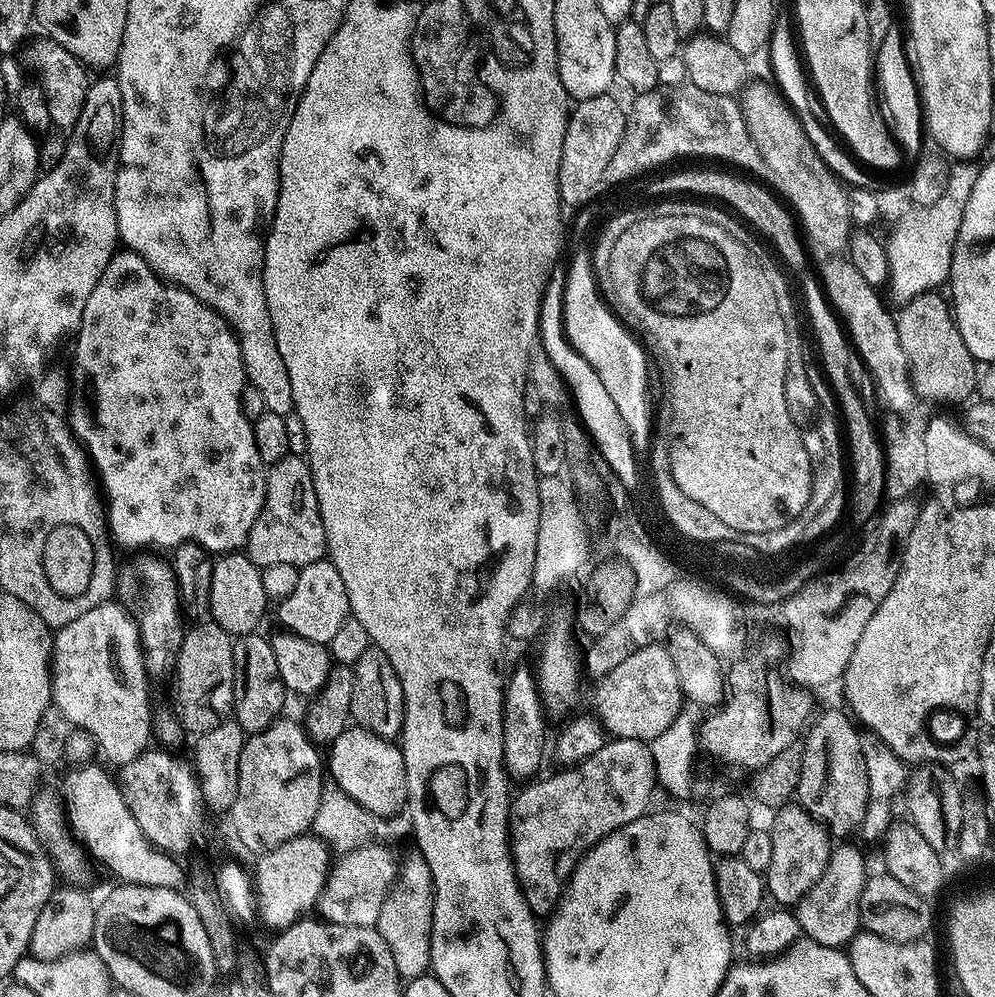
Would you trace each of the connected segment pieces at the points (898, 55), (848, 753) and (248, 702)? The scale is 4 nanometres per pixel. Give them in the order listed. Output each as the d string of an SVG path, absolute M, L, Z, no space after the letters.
M893 24L881 49L874 53L874 70L878 90L882 92L883 107L891 124L891 133L902 147L903 153L911 158L921 153L922 134L924 135L924 119L922 101L919 97L918 82L908 55L906 42L902 40L900 26Z
M832 708L829 712L824 712L816 721L811 721L812 729L809 730L808 736L803 737L804 741L804 753L802 754L802 774L798 778L798 786L796 787L795 799L798 801L801 808L812 816L812 819L817 824L823 826L829 837L835 838L835 836L844 836L840 838L848 838L848 836L857 831L860 827L860 823L864 821L864 815L866 814L866 798L868 797L868 779L866 778L866 762L862 758L862 737L856 733L857 725L854 723L853 717L849 715L847 711L839 712L838 709Z
M249 634L235 637L234 650L234 718L245 733L260 732L268 728L281 715L286 689L278 674L271 639L266 635Z

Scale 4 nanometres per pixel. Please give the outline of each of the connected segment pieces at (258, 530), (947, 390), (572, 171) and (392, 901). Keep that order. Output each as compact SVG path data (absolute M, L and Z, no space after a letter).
M286 455L267 469L264 505L248 535L246 554L259 569L277 562L302 569L325 559L327 551L326 530L308 461L302 456Z
M933 290L918 294L903 305L904 308L896 316L898 334L903 349L908 355L909 371L912 373L912 384L917 395L928 400L956 400L966 392L975 393L978 388L977 361L972 359L970 350L966 350L966 342L962 342L962 334L956 325L956 317L949 301L939 296L939 291Z
M612 94L586 98L571 109L566 126L566 138L562 142L562 162L558 166L561 205L568 207L569 204L576 210L593 199L597 191L595 188L601 187L603 168L608 156L613 157L614 150L618 150L622 142L625 119L625 105L620 105Z
M413 856L413 860L403 863L401 874L388 891L386 902L382 902L382 914L378 914L378 922L374 925L390 950L390 958L394 958L398 974L405 981L425 975L432 963L430 938L434 914L434 886L430 866L426 866L423 856Z

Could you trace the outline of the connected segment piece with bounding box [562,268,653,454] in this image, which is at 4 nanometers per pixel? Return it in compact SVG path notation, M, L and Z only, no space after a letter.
M576 268L576 272L572 272L572 284L563 281L562 288L568 292L568 325L562 332L573 350L598 370L598 378L602 378L614 406L618 406L618 414L622 414L622 422L626 422L626 430L632 435L632 445L637 453L644 454L653 443L652 404L648 401L650 356L645 345L610 307L609 301L607 304L600 297L596 287L596 276L587 277L586 268Z

